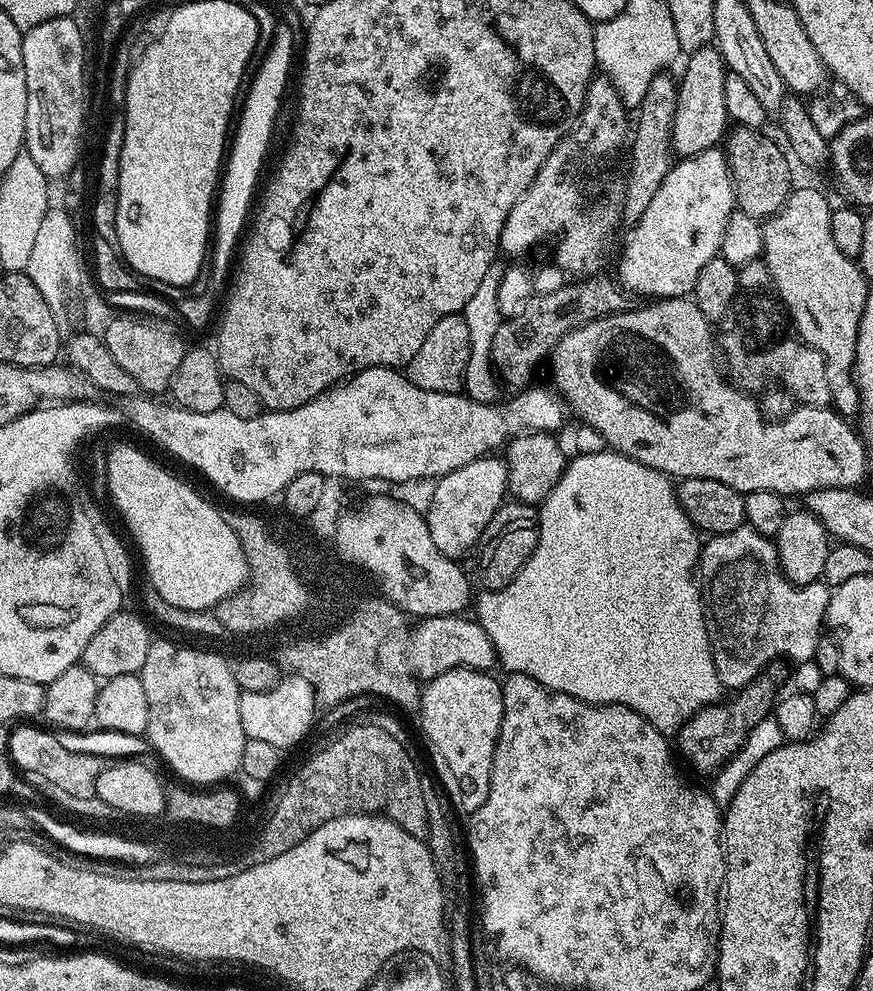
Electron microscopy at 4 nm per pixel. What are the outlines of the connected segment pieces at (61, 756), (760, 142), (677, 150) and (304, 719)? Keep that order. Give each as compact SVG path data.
M16 726L11 729L12 737L8 740L6 751L12 757L13 764L20 772L33 771L42 774L51 785L58 786L63 793L74 794L77 798L92 798L96 795L98 778L102 778L102 770L109 766L96 752L75 752L68 744L63 744L55 731L44 728L28 728L32 726Z
M737 125L729 131L724 142L724 153L731 168L732 185L735 188L736 208L759 221L776 213L794 190L791 159L787 151L765 134L761 129Z
M709 46L691 53L687 60L684 77L678 80L680 93L674 110L672 150L680 158L702 154L702 150L717 147L730 128L726 110L726 78L730 73L722 54L714 46Z
M288 674L269 692L241 692L238 714L242 714L242 730L249 740L270 742L281 750L292 748L312 728L318 705L316 689L304 676Z

